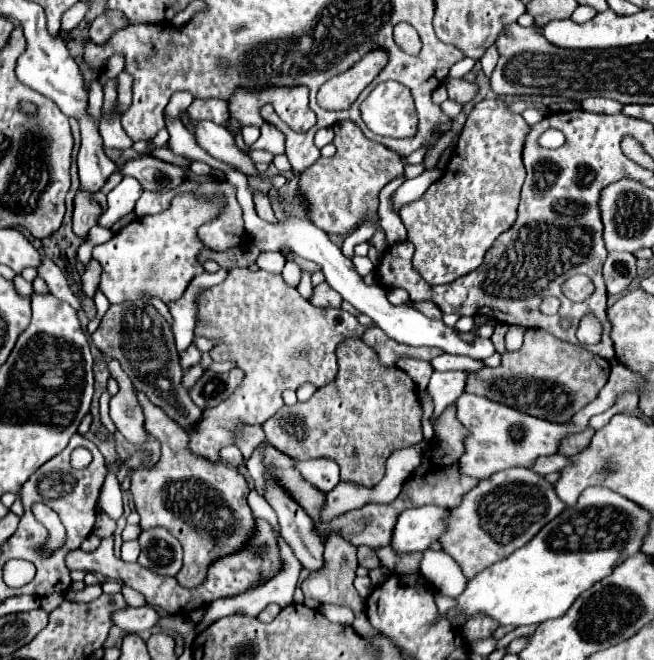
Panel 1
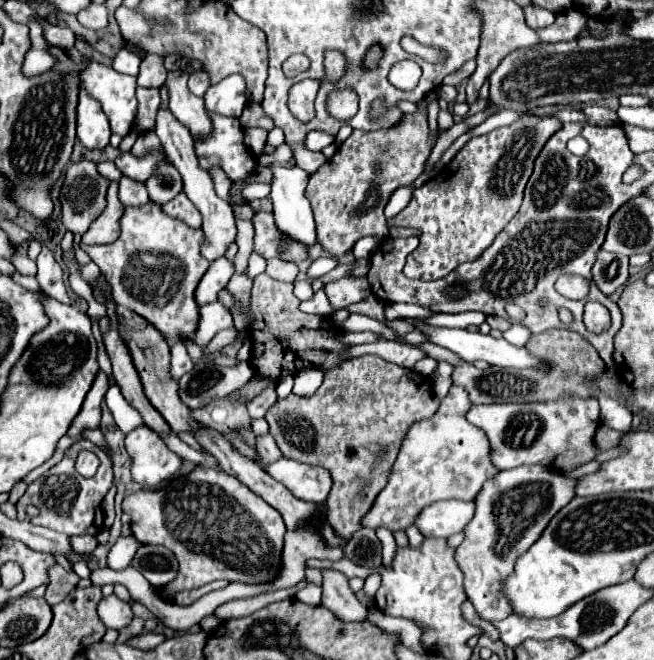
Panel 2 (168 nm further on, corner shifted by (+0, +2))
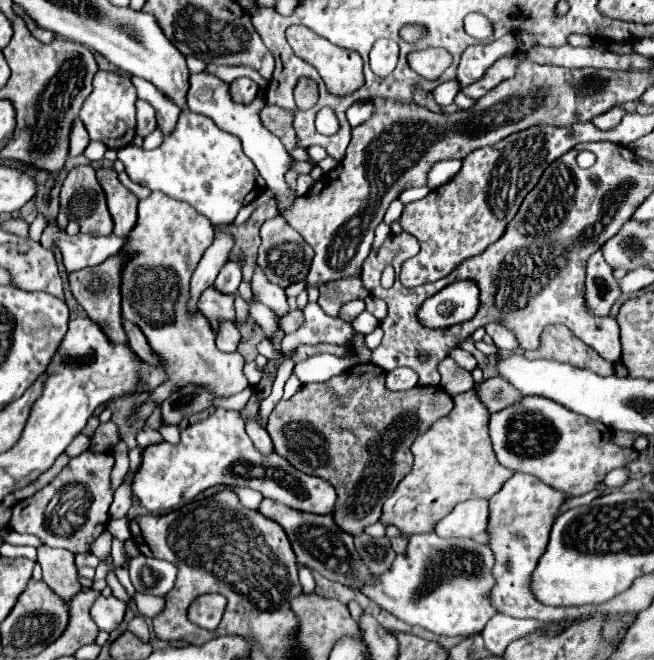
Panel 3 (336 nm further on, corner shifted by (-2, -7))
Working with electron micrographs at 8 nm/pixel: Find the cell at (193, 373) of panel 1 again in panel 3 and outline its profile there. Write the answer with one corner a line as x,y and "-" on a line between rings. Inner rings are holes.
218,320
216,348
222,352
236,352
240,344
240,330
232,320

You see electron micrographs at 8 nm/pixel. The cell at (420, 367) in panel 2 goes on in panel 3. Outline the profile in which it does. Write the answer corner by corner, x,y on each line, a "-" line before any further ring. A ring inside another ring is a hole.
396,368
386,372
386,388
388,390
410,390
416,386
416,372
412,368

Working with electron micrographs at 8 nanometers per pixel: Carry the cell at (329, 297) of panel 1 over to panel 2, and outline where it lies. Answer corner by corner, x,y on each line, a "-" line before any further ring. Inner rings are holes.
350,275
350,277
338,279
338,281
326,283
324,293
326,293
326,297
334,309
344,309
352,303
366,299
372,293
372,289
370,289
370,283
366,277

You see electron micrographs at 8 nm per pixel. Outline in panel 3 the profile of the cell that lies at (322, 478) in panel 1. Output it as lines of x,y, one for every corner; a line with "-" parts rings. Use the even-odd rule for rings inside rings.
216,408
210,418
184,428
178,446
168,442
148,446
142,452
142,464
136,472
132,492
148,512
166,514
186,506
206,488
234,484
248,486
264,498
310,514
330,514
338,498
334,486
326,480
298,472
276,452
260,454
244,430
240,412
224,408

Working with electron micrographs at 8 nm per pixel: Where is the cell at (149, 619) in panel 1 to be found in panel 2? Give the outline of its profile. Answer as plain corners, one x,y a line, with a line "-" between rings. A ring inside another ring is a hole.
116,595
104,597
104,599
100,601
98,615
100,615
102,623
104,623
108,629
116,629
116,631
128,627
130,621
134,619
134,613
132,613
130,603
120,601

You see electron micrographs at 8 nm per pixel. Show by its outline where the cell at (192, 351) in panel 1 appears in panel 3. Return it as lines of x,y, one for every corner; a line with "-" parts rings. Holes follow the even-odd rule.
210,286
210,288
206,288
206,292
202,292
198,308
210,320
210,324
216,324
214,320
218,320
218,318
234,320
234,298
236,296
226,296
226,294
218,292
214,286

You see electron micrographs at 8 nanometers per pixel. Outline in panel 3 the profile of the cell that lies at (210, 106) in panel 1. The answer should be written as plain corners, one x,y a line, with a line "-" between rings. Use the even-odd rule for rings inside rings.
236,78
230,84
230,94
240,104
250,104
256,96
256,90
258,90
258,86
250,78

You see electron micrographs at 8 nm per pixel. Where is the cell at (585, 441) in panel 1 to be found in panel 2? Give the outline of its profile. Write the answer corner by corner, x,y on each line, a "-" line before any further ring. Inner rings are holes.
600,425
600,427
596,429
596,437
594,437
598,453
604,453
604,451
616,447
618,441
620,441
620,435
622,435
622,433
618,433
618,431
614,431
614,429
606,427
606,425

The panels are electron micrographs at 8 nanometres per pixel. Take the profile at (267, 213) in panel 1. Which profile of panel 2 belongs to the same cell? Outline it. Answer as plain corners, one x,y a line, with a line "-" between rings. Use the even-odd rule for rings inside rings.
260,211
252,217
254,223
254,251
264,259
280,257
284,261
300,261
306,257
306,247
278,233
273,212

